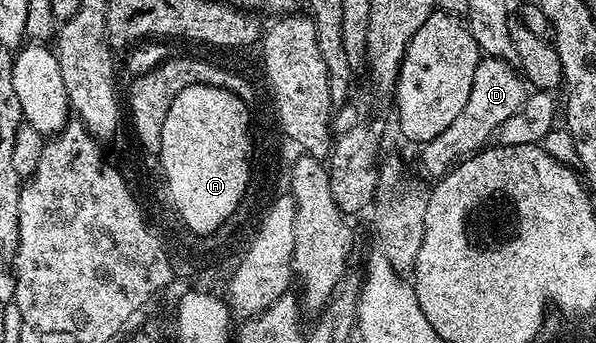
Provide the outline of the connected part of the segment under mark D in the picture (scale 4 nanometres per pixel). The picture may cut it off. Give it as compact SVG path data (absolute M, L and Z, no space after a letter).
M480 58L473 73L473 85L469 89L469 101L465 101L465 109L457 113L453 125L449 125L445 133L422 144L419 167L425 178L438 181L464 157L486 148L492 142L498 127L522 109L528 99L529 84L521 77L520 72L511 66L506 59Z

